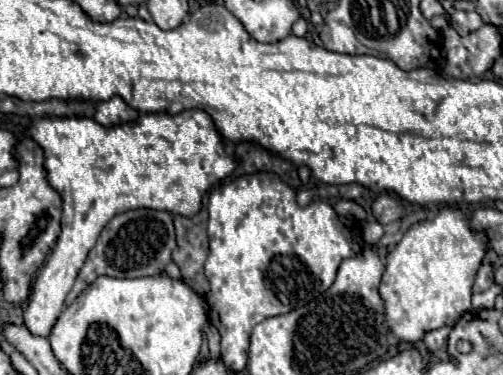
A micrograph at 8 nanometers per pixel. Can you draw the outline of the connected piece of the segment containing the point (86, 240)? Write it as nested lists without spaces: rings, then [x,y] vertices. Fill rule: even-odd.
[[[185,110],[175,116],[145,114],[143,118],[111,128],[105,128],[89,118],[37,118],[29,128],[29,134],[45,150],[45,170],[49,184],[63,198],[59,240],[49,254],[49,264],[45,262],[45,266],[35,276],[27,310],[23,312],[23,324],[33,336],[49,336],[55,320],[65,306],[65,296],[87,258],[87,252],[95,246],[99,232],[115,214],[121,214],[125,210],[151,208],[181,216],[195,216],[195,212],[201,208],[203,194],[213,184],[231,176],[239,162],[235,156],[225,154],[223,138],[217,132],[211,116],[203,110]]]

